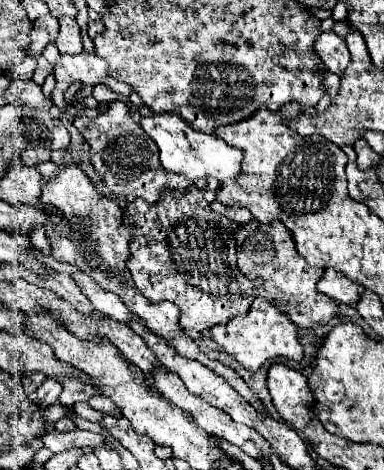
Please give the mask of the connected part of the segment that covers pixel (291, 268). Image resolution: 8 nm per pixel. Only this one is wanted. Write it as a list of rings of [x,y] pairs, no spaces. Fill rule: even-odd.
[[[257,220],[243,222],[235,230],[237,244],[237,264],[247,278],[261,278],[263,284],[257,288],[257,296],[285,310],[289,320],[299,328],[325,326],[337,314],[337,302],[319,294],[317,282],[323,276],[323,268],[311,268],[305,258],[293,246],[291,234],[281,222],[261,224]]]

